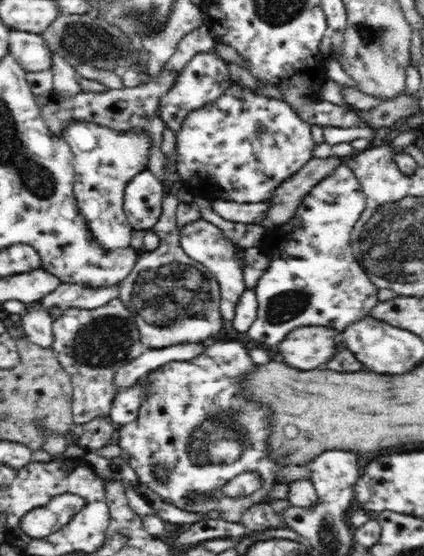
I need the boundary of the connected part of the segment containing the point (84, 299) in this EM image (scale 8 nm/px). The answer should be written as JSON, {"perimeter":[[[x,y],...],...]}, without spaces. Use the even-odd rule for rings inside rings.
{"perimeter":[[[61,283],[56,290],[40,299],[46,309],[60,307],[92,310],[118,298],[118,285],[107,287],[84,287],[74,283]]]}

